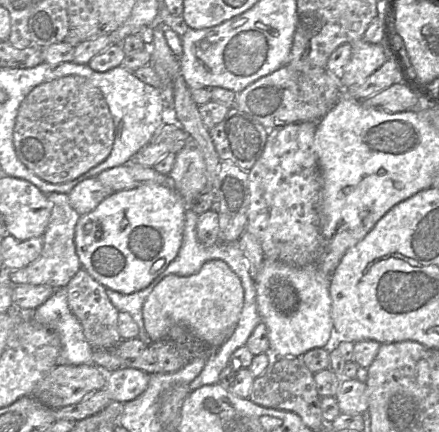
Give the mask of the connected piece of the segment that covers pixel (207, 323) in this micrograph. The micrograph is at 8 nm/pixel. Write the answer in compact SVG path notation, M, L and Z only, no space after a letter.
M212 260L191 276L165 277L145 300L142 315L152 342L165 337L173 326L179 324L199 340L218 349L234 333L243 305L244 290L239 277L223 261Z

